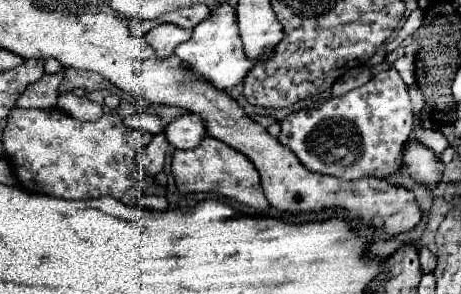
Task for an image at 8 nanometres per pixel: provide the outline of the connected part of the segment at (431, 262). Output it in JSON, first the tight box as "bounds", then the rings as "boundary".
{"bounds":[419,247,437,273],"boundary":[[[421,247],[419,255],[421,255],[421,269],[423,269],[423,273],[429,273],[429,271],[433,271],[437,267],[437,259],[427,247]]]}

